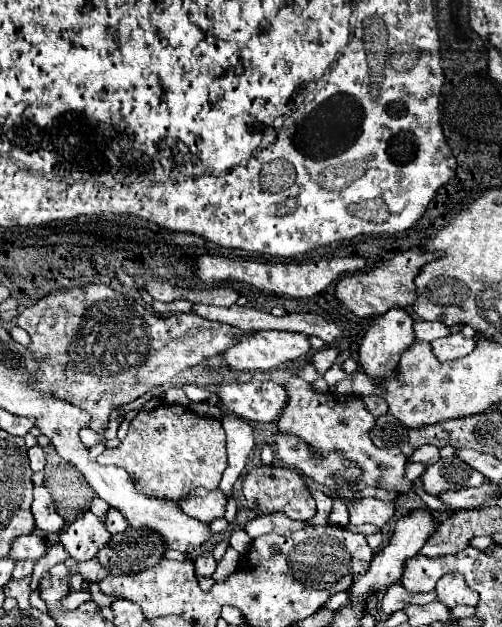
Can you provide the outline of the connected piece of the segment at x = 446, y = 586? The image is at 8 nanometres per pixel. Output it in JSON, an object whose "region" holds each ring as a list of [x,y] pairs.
{"region":[[[453,572],[453,574],[445,574],[437,586],[435,586],[435,594],[437,594],[437,600],[443,602],[447,608],[455,608],[459,604],[465,604],[465,606],[477,606],[479,602],[479,596],[477,592],[473,592],[461,574]]]}

